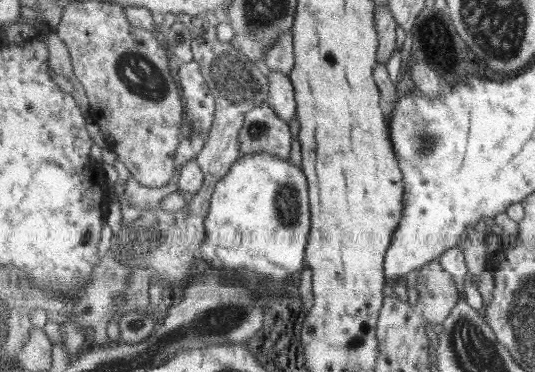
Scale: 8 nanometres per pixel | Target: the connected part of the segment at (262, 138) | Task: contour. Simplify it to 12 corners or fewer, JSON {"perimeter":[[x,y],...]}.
{"perimeter":[[270,105],[246,114],[241,157],[288,161],[294,139]]}

